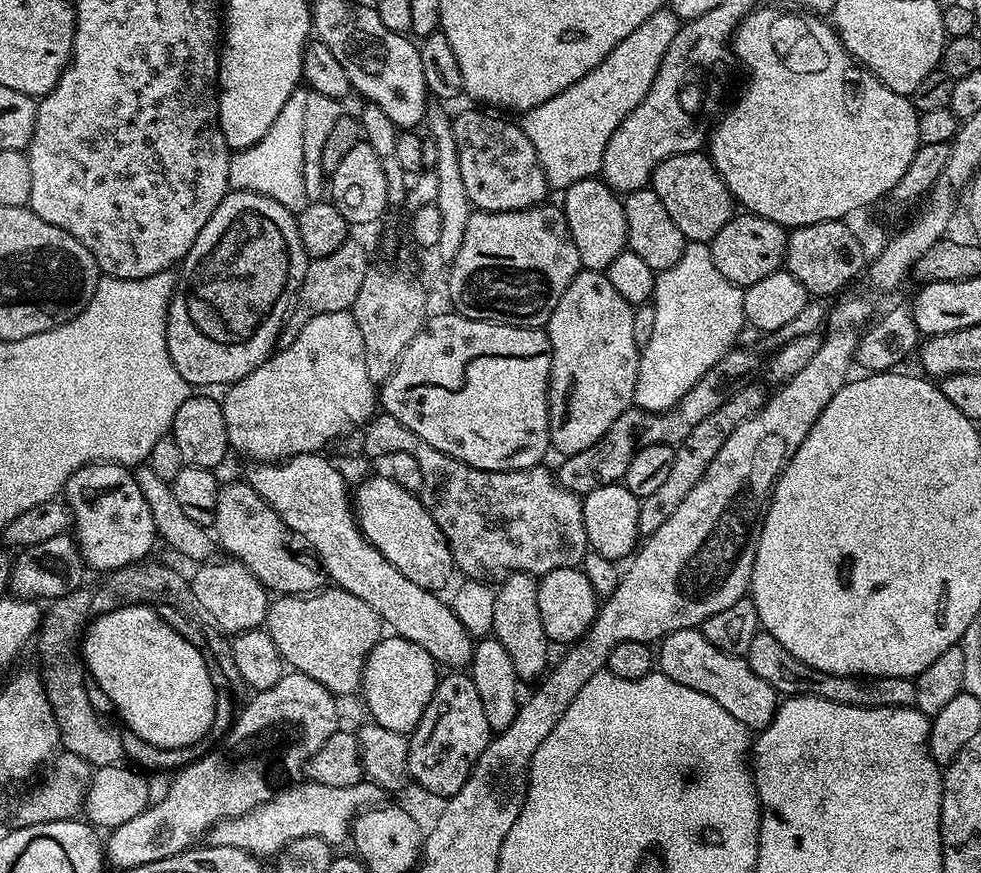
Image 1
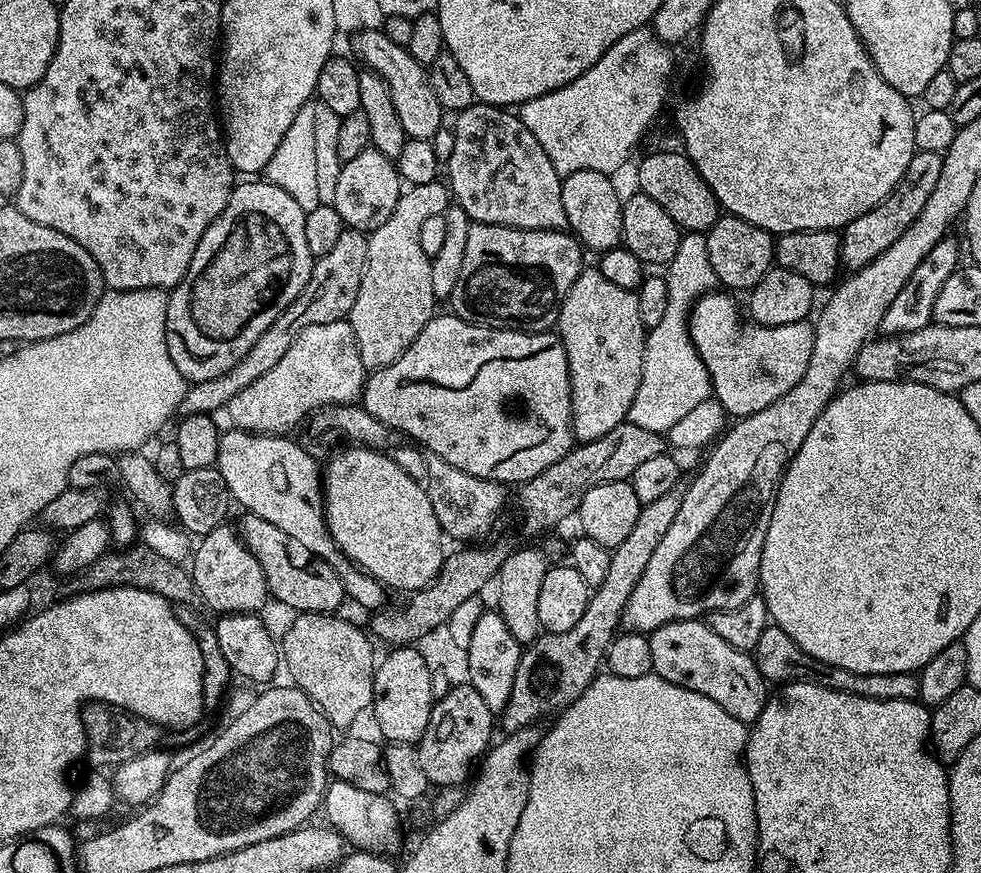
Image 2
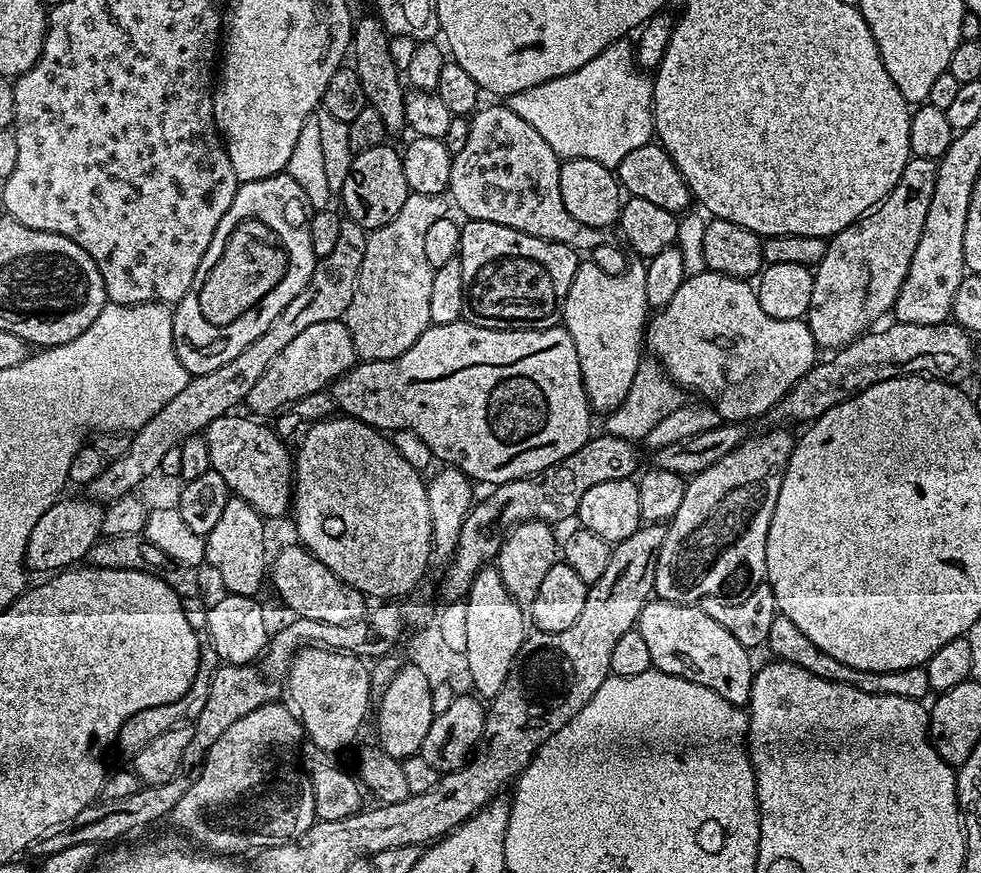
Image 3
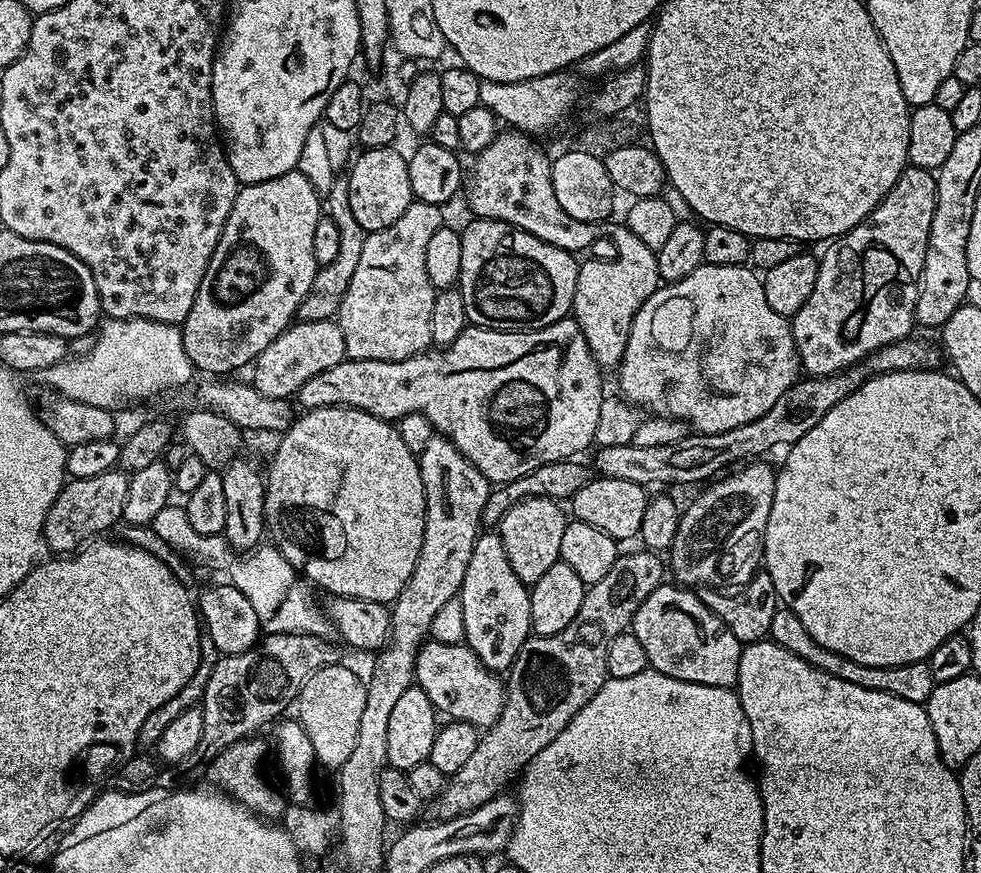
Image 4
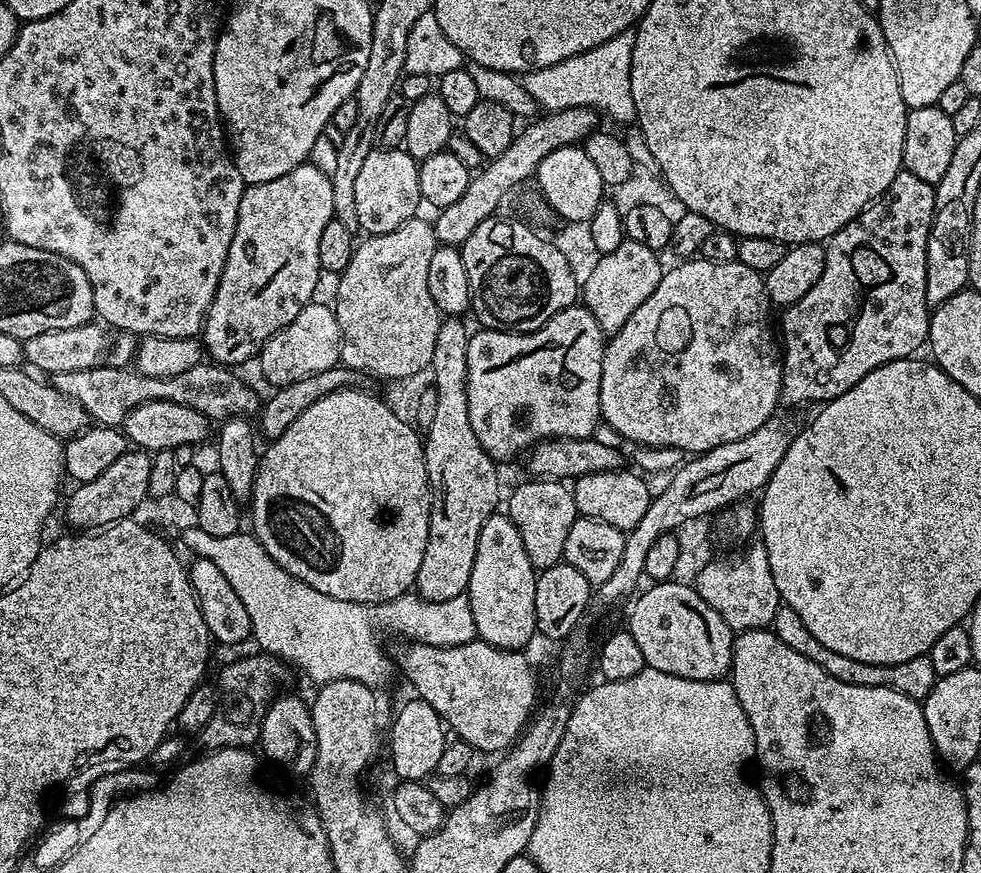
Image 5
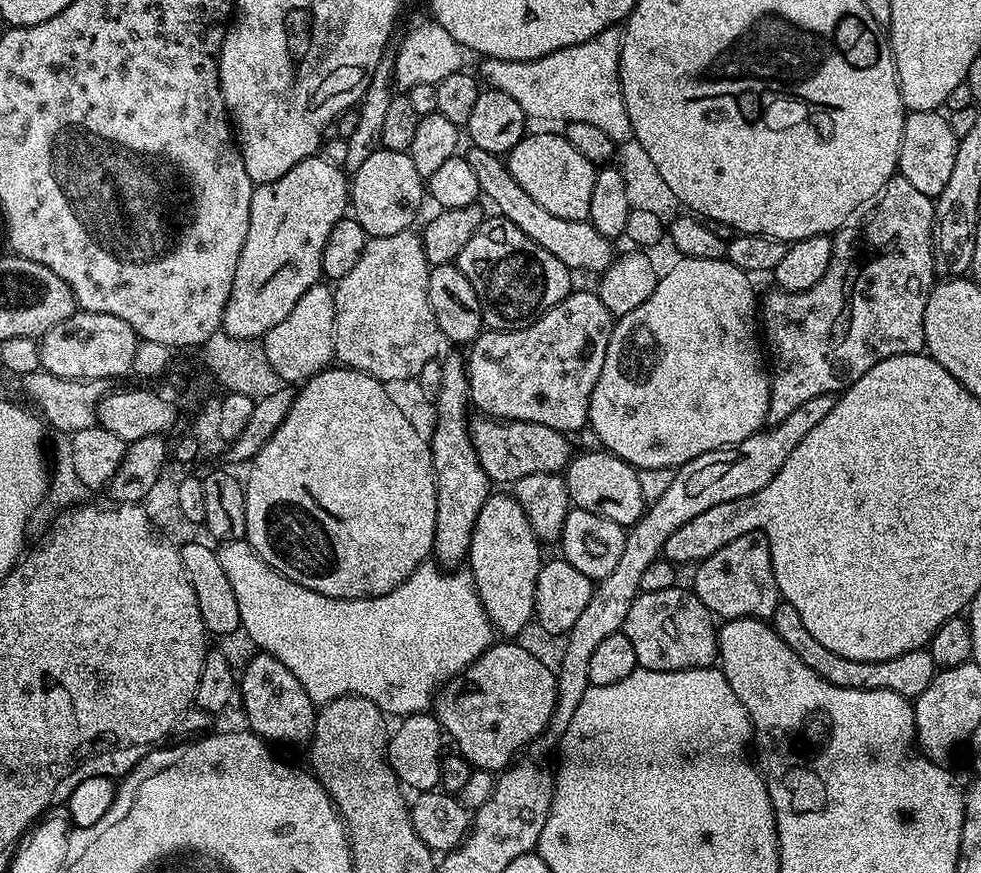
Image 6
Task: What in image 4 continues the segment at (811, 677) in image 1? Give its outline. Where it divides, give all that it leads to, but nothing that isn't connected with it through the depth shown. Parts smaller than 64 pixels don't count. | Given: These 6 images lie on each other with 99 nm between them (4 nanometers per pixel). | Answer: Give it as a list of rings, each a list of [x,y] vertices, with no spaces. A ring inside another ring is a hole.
[[[783,606],[777,607],[774,622],[770,622],[768,636],[778,646],[790,650],[790,654],[798,654],[810,666],[822,670],[826,674],[834,674],[834,678],[842,678],[842,682],[854,682],[854,686],[866,686],[870,690],[882,690],[894,694],[898,698],[906,698],[906,702],[927,705],[930,694],[936,689],[934,674],[930,674],[927,660],[910,662],[902,666],[862,666],[858,662],[850,662],[850,658],[842,658],[842,654],[834,654],[834,650],[826,650],[810,635],[810,630],[802,626],[798,614]]]

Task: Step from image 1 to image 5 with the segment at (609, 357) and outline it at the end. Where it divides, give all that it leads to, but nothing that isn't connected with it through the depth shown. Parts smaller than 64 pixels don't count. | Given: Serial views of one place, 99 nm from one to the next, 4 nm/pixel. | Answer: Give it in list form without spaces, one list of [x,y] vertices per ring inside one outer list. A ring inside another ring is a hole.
[[[627,243],[618,246],[618,250],[610,250],[599,257],[600,261],[588,272],[588,277],[582,280],[582,304],[594,314],[594,322],[605,330],[612,330],[626,326],[628,313],[638,310],[654,290],[658,290],[658,282],[661,277],[661,257],[654,250],[643,249],[642,255],[648,259],[648,268],[652,272],[643,272],[640,268],[628,264]],[[660,268],[660,269],[659,269]],[[657,271],[657,272],[656,272]]]

